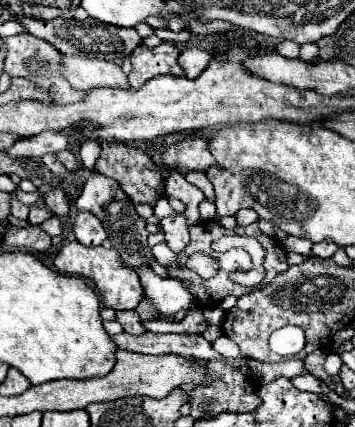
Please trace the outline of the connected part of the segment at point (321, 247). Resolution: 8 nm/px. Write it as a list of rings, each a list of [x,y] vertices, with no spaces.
[[[324,240],[324,242],[314,244],[312,254],[318,256],[318,258],[332,258],[332,254],[336,252],[336,248],[338,248],[338,246],[336,246],[332,240]]]

